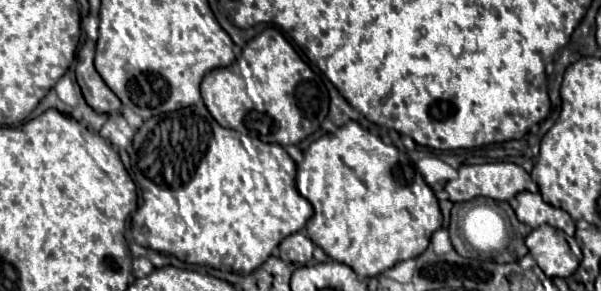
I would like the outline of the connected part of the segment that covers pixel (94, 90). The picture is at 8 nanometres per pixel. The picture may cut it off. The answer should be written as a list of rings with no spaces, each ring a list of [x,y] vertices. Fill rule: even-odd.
[[[83,44],[77,56],[77,84],[81,86],[85,102],[101,114],[123,112],[123,102],[107,88],[103,78],[97,74],[93,66],[95,44]]]

